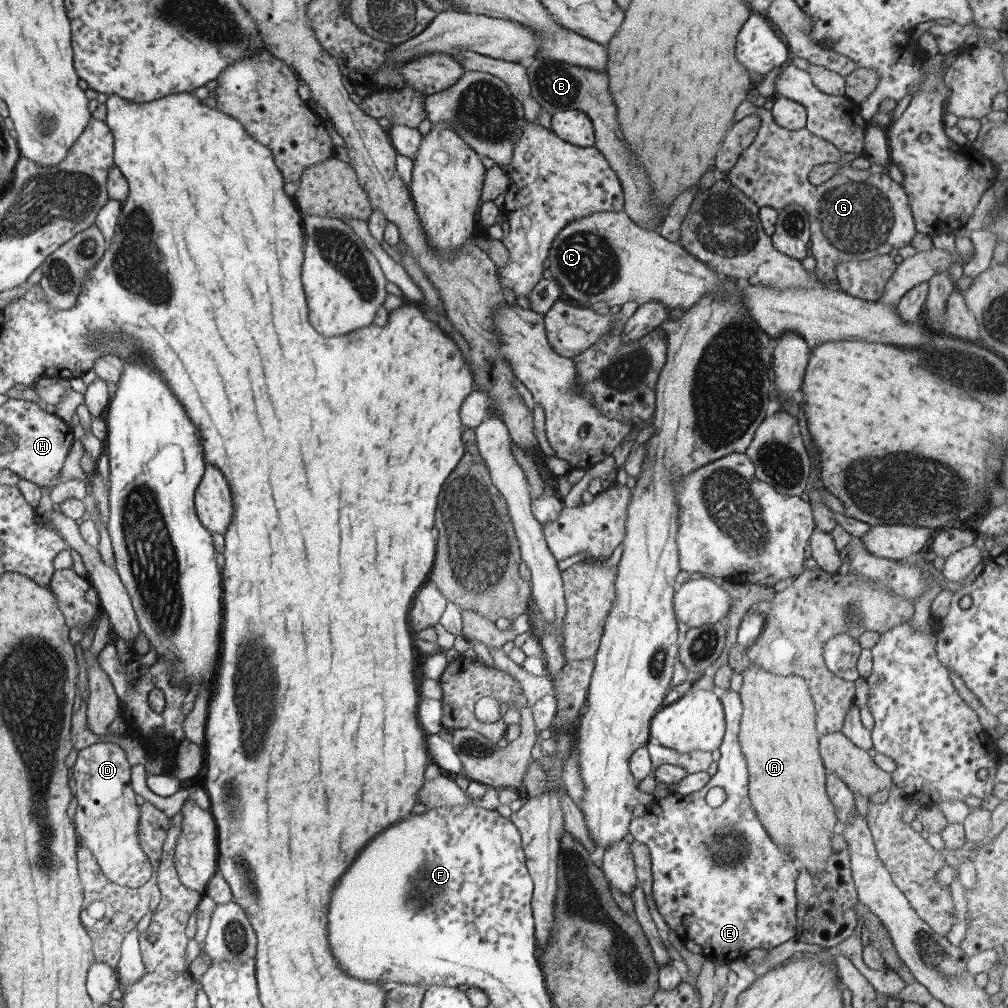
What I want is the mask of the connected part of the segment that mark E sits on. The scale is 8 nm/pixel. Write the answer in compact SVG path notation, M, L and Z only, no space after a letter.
M724 689L719 698L725 714L725 735L720 743L721 759L718 770L709 780L709 786L718 786L726 792L725 803L718 808L710 807L704 800L709 786L698 792L681 797L670 793L666 798L652 803L644 816L632 819L629 832L636 842L649 848L651 858L651 896L666 924L680 940L692 940L702 948L702 954L710 961L733 961L744 958L751 950L770 951L775 946L797 937L796 881L799 865L792 854L782 850L766 832L753 809L749 797L749 780L746 762L739 745L739 724L742 714L740 695L733 689Z

